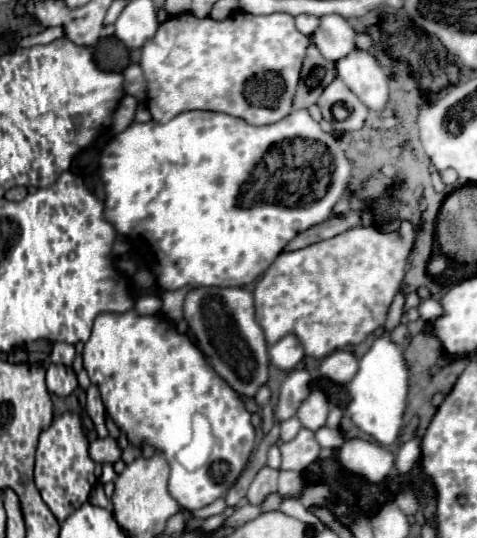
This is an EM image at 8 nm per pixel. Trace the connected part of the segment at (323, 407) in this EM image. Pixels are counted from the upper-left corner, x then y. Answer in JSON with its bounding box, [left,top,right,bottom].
[298,389,330,431]

